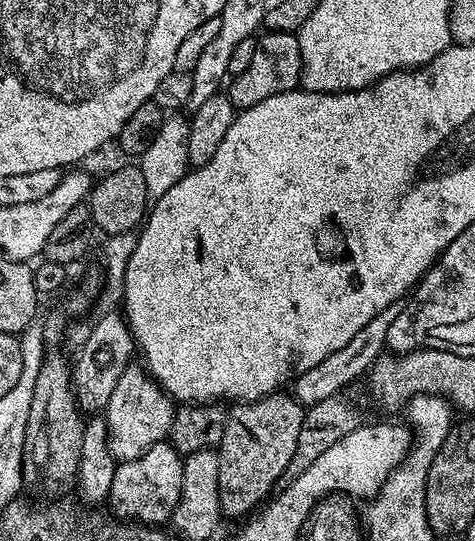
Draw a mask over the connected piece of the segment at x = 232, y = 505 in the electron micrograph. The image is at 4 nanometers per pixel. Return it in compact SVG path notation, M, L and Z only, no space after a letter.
M284 391L260 397L257 401L241 401L228 409L226 431L222 431L218 446L218 499L225 518L247 518L269 500L270 494L281 484L286 467L290 467L305 412L305 406L295 396L288 394L287 397Z

